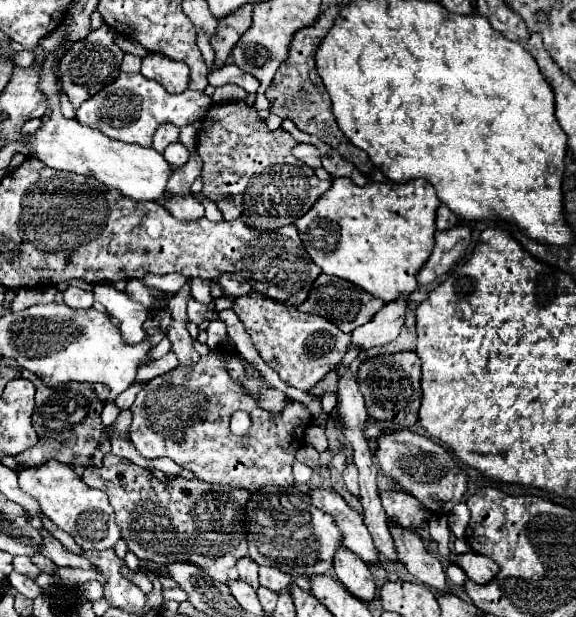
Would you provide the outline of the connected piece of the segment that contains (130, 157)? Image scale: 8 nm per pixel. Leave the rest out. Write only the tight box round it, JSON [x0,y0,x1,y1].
[18,49,172,201]

